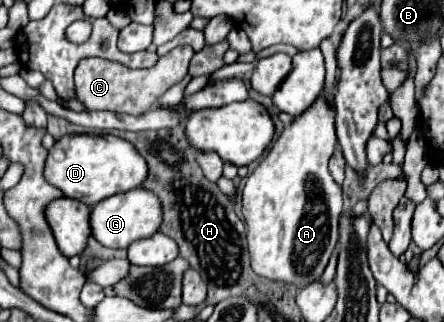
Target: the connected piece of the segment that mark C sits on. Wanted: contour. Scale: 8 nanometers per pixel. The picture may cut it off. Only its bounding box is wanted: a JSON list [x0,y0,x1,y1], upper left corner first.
[74,47,194,115]

